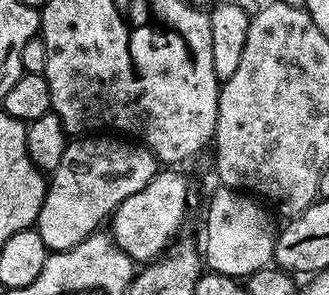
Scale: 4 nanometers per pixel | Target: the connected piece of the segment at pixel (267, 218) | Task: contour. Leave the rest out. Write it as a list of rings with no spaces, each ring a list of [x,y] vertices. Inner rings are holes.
[[[218,186],[216,190],[207,209],[205,247],[203,243],[204,262],[208,270],[214,274],[231,276],[236,279],[248,278],[272,262],[274,245],[277,242],[277,224],[275,225],[274,216],[270,210],[260,200],[231,187]]]

